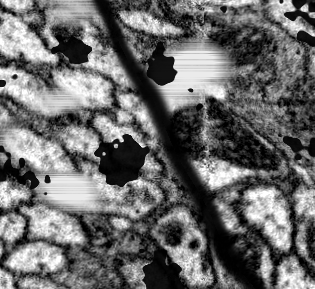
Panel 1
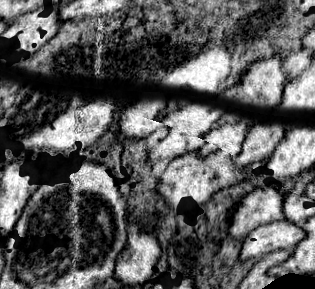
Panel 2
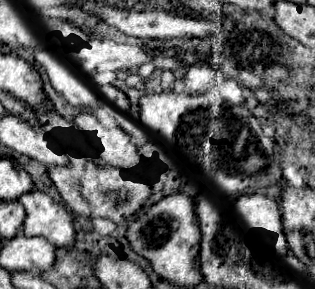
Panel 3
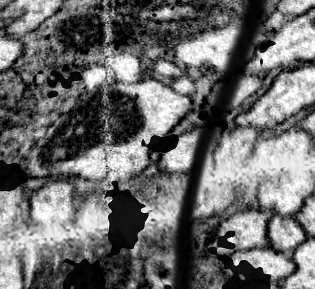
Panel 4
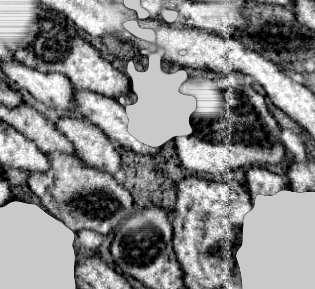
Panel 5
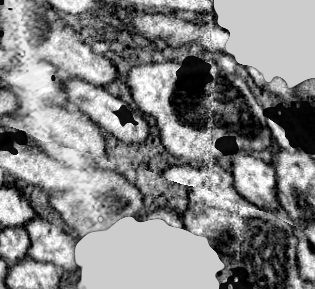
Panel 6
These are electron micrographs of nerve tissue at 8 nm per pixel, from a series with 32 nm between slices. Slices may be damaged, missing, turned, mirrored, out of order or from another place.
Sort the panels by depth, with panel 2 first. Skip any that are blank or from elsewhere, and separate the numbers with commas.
2, 4, 1, 3, 6, 5

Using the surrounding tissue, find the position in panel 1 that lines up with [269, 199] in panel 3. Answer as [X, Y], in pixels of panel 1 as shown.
[276, 187]

